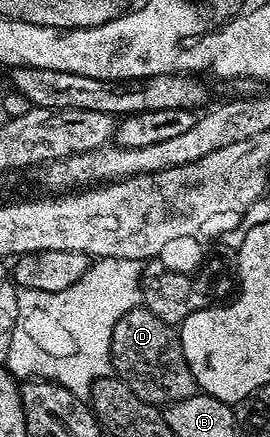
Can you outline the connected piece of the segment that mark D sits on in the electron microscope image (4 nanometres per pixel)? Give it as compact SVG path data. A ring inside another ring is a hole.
M142 305L125 313L125 317L113 325L111 365L114 374L125 385L129 385L134 395L160 409L166 408L168 403L185 401L185 397L197 391L178 330Z

